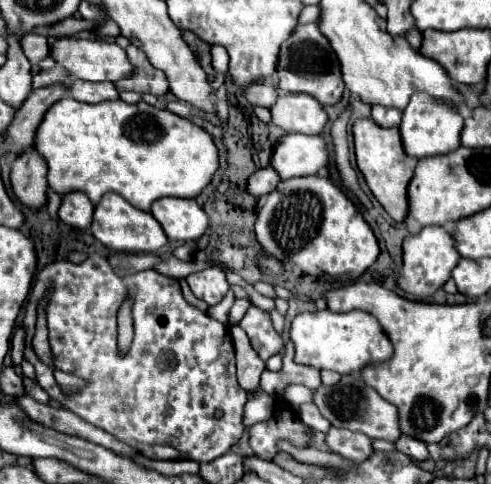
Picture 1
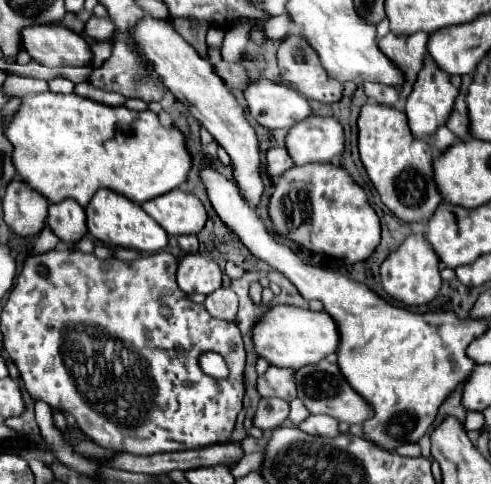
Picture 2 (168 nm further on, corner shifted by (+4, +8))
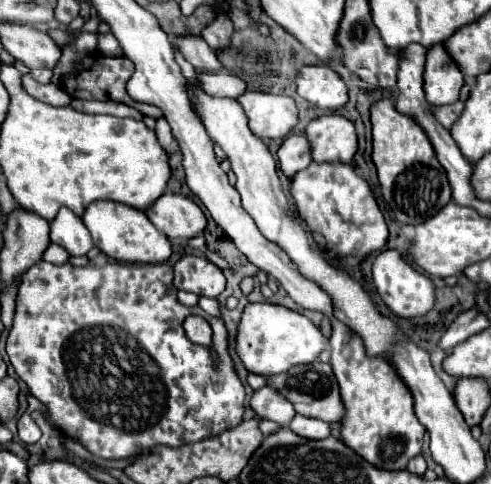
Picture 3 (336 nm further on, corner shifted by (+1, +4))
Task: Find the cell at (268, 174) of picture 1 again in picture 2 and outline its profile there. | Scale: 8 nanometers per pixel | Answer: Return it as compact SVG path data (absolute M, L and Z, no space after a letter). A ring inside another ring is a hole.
M275 146L267 152L267 174L273 180L277 180L291 166L295 166L295 162L291 162L291 156L285 146Z

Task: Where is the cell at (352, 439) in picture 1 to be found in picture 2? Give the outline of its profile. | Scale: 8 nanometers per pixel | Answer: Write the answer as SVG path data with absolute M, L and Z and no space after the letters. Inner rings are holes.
M307 416L299 426L299 430L313 434L313 436L337 436L339 428L337 428L337 420L331 416Z

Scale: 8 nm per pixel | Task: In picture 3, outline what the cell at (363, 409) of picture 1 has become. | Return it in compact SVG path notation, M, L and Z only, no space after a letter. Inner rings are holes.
M316 360L312 364L294 366L294 368L290 368L290 372L282 372L278 376L268 376L268 386L278 388L294 404L296 412L302 416L320 418L326 422L342 422L342 418L346 414L346 408L342 406L338 380L336 380L330 364Z

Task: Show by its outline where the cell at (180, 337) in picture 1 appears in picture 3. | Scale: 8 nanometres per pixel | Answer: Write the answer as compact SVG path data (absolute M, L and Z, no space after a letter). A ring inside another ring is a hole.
M46 260L36 262L22 276L14 322L6 342L10 364L20 380L26 382L30 394L50 410L48 422L60 432L76 436L96 458L132 458L158 444L180 448L218 436L238 426L244 418L246 394L228 354L226 326L200 306L182 306L176 298L178 288L172 276L174 270L168 264L108 262L104 266L72 266L66 262L54 266ZM190 314L208 320L218 362L214 362L206 346L186 338L182 322Z

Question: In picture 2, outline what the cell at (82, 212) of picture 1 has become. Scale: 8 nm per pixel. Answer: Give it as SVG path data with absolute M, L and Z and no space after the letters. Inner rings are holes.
M63 200L59 204L51 204L47 226L59 240L75 244L87 234L85 208L81 208L75 200Z

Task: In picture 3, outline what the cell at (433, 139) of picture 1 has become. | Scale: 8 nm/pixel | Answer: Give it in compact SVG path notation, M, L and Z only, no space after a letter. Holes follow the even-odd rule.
M434 44L426 56L426 70L424 70L426 100L434 106L454 104L460 96L462 84L464 76L454 64L454 60L446 54L442 44Z

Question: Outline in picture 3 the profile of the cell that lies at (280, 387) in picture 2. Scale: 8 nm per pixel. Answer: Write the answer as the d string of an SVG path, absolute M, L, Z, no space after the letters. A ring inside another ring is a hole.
M264 386L260 390L254 392L252 400L250 400L252 410L266 420L274 420L280 426L288 426L290 420L296 416L294 406L290 404L290 400L286 400L276 388L272 386Z

